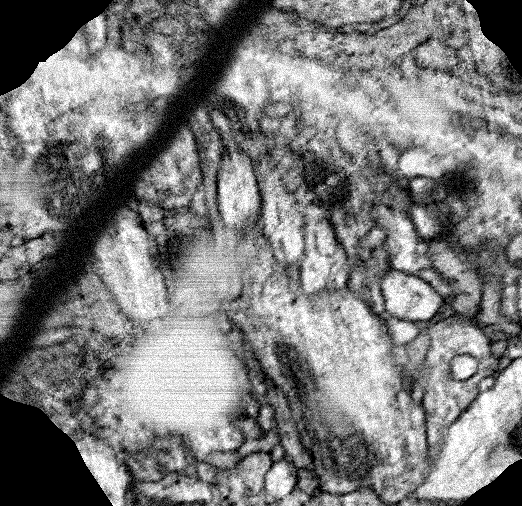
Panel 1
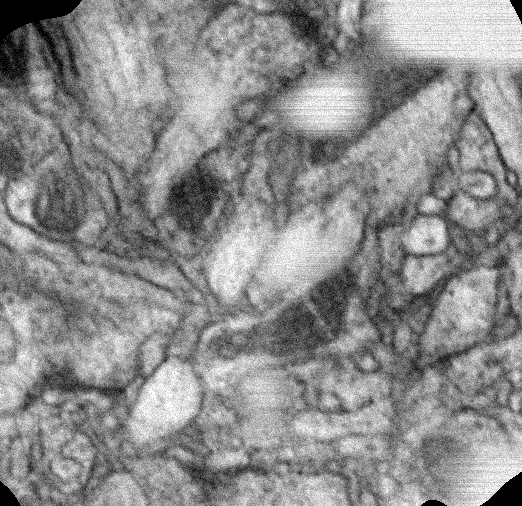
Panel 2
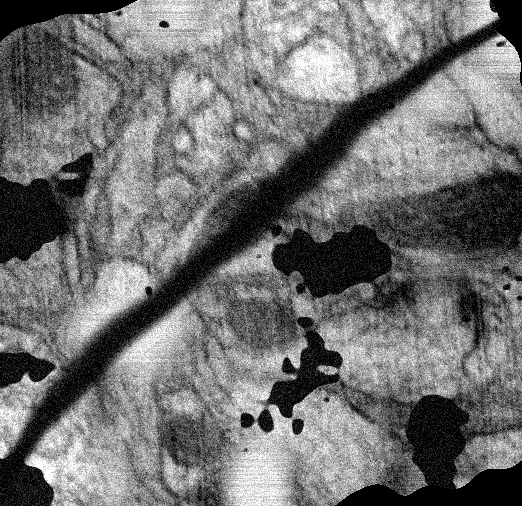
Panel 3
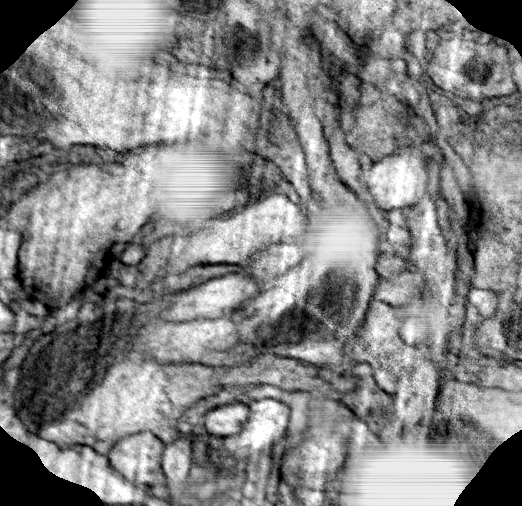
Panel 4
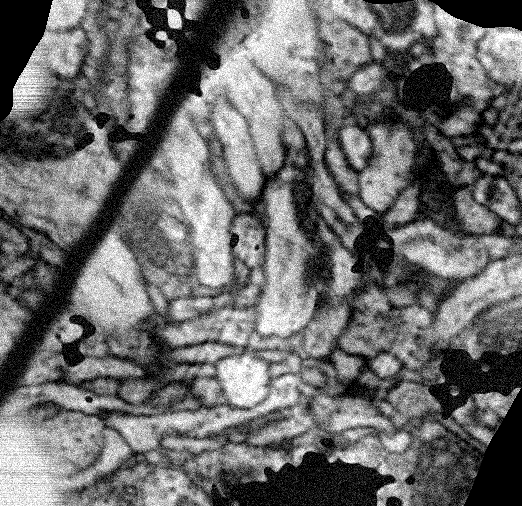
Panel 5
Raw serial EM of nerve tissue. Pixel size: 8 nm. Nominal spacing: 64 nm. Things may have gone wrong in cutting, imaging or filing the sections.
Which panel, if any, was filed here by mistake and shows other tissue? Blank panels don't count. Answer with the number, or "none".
none

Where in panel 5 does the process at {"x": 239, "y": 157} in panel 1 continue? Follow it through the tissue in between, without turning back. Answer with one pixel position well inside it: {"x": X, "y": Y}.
{"x": 210, "y": 215}

